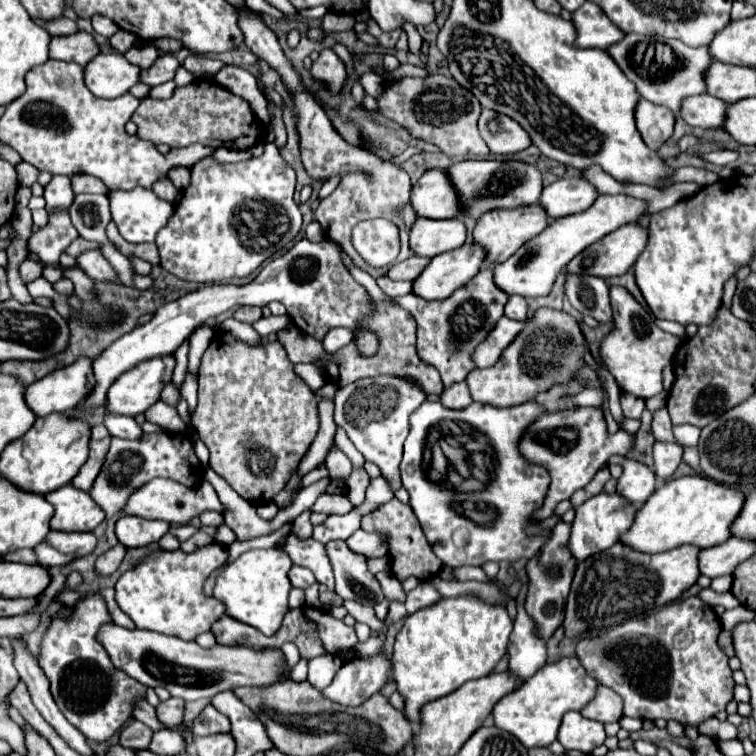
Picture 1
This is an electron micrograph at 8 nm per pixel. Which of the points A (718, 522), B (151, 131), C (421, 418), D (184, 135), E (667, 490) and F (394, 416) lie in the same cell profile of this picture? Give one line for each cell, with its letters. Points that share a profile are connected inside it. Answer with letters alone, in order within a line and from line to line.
A E
B D
C
F

